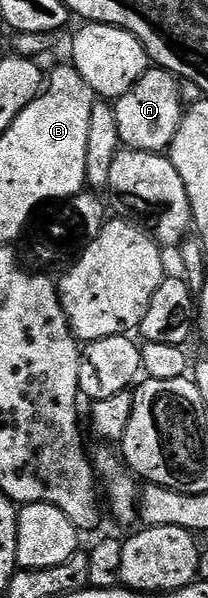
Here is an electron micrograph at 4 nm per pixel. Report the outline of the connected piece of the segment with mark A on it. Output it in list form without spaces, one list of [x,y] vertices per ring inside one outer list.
[[[152,66],[132,88],[114,101],[120,143],[125,149],[163,153],[171,145],[182,115],[180,92],[176,84],[177,77],[171,72]]]

